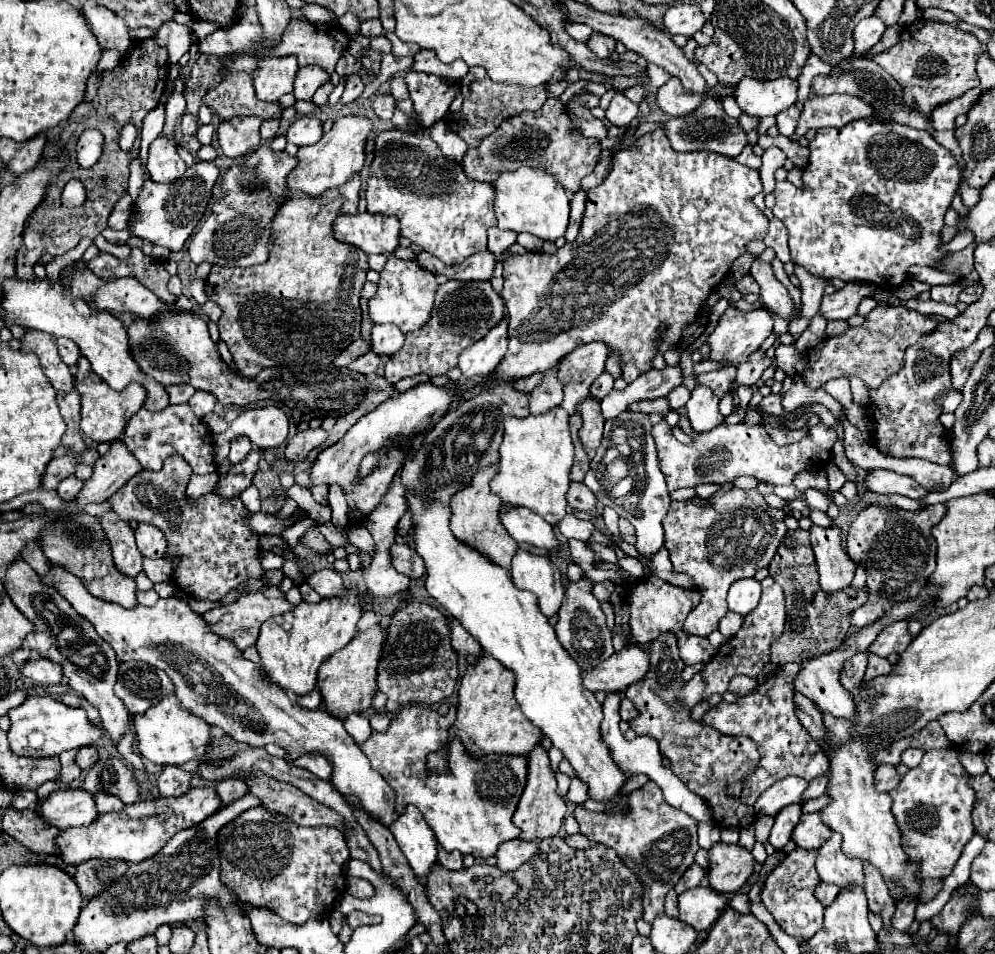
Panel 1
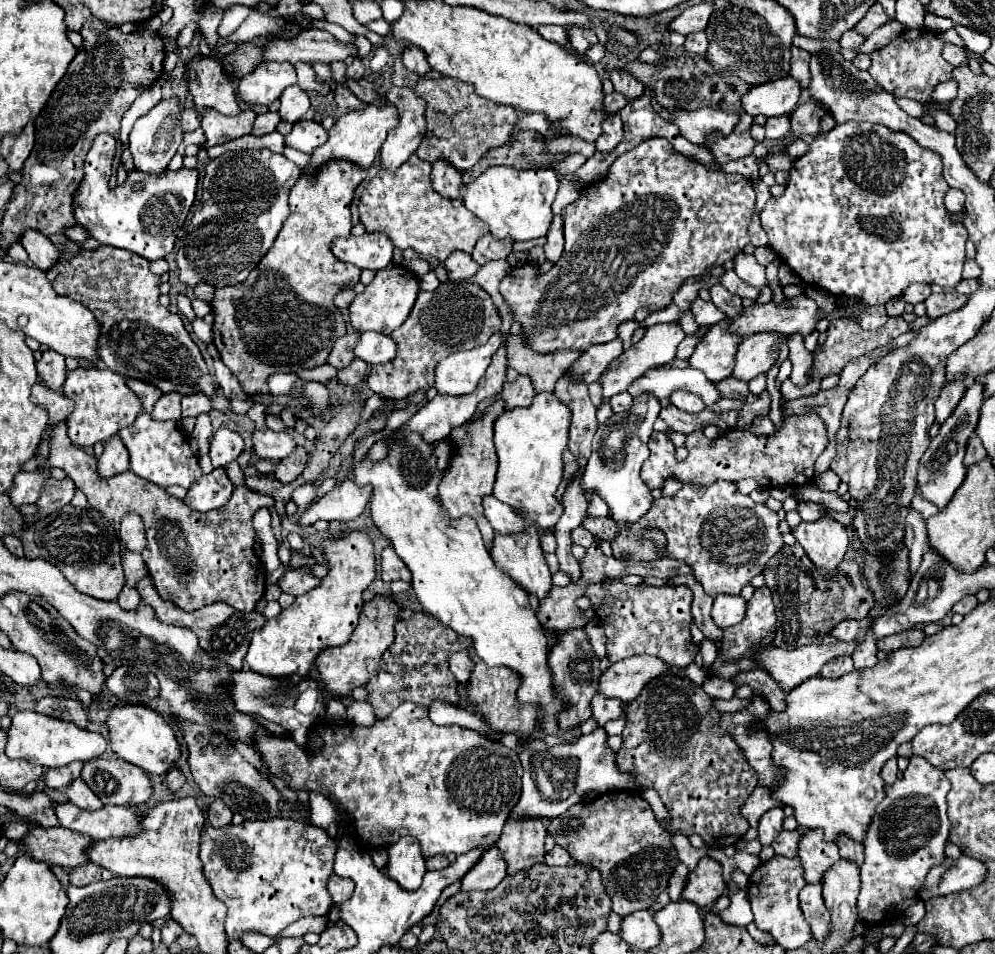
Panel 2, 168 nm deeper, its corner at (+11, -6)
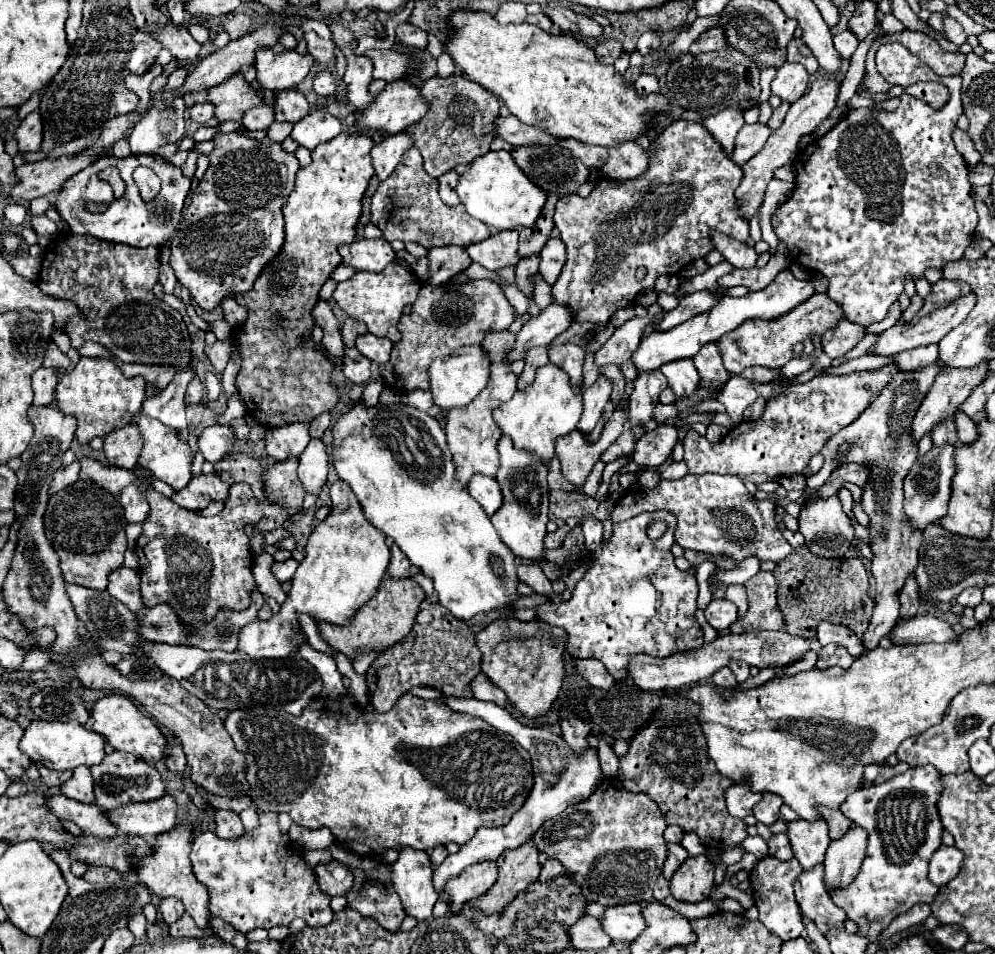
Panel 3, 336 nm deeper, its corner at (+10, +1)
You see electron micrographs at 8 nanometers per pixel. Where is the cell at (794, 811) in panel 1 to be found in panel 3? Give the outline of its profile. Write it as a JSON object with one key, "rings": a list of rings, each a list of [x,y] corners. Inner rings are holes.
{"rings":[[[766,791],[766,793],[762,793],[762,799],[760,799],[760,803],[756,803],[752,813],[758,821],[762,821],[764,825],[770,827],[772,823],[776,823],[780,819],[780,805],[782,805],[780,795]]]}

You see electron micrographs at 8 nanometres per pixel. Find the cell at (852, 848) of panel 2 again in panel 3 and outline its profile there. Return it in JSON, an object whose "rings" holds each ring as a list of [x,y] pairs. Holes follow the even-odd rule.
{"rings":[[[818,807],[816,811],[820,811],[822,819],[828,823],[830,839],[840,839],[852,825],[852,821],[848,817],[844,817],[840,811],[834,811],[834,809],[828,809],[828,807]]]}

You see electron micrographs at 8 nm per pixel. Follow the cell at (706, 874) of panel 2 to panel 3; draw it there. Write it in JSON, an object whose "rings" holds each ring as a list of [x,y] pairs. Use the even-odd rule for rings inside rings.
{"rings":[[[706,855],[688,857],[670,879],[670,893],[678,901],[706,901],[714,889],[714,865]]]}

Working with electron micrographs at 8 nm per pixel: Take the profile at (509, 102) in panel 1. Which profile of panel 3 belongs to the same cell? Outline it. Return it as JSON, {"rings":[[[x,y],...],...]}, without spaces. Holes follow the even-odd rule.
{"rings":[[[432,77],[424,81],[422,95],[430,99],[432,107],[416,125],[408,127],[406,133],[420,149],[428,175],[440,177],[456,165],[466,165],[474,157],[488,153],[494,139],[494,121],[498,119],[498,99],[490,91],[464,77]]]}

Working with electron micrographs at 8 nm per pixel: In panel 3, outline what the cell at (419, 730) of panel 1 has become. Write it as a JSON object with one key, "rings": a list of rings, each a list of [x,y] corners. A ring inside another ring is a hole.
{"rings":[[[406,693],[396,701],[396,705],[388,713],[370,713],[360,709],[348,695],[338,697],[338,699],[328,699],[328,697],[316,697],[304,711],[294,717],[288,715],[286,711],[280,709],[234,709],[228,711],[228,717],[224,719],[224,729],[230,733],[236,749],[244,753],[248,759],[246,767],[246,779],[250,783],[246,795],[254,801],[256,811],[276,811],[276,813],[288,813],[292,821],[304,829],[320,829],[326,827],[332,831],[334,839],[358,853],[360,857],[380,857],[388,849],[420,849],[420,851],[432,851],[436,845],[446,845],[450,841],[464,845],[468,843],[474,833],[480,827],[502,827],[508,823],[508,819],[524,805],[524,799],[528,797],[528,791],[532,791],[534,783],[534,773],[532,773],[532,761],[530,755],[524,747],[520,747],[510,735],[504,735],[502,731],[496,731],[492,725],[484,723],[482,719],[462,715],[446,707],[442,701],[426,701],[420,697],[414,697]]]}

